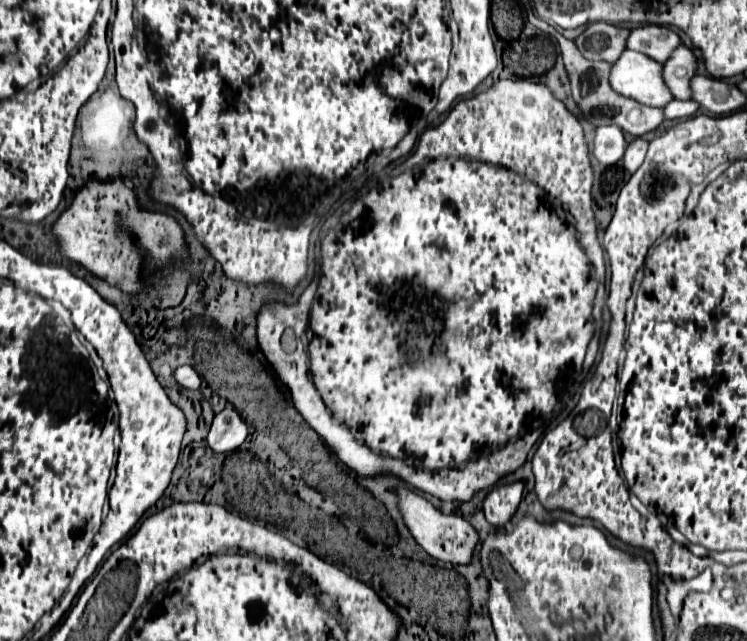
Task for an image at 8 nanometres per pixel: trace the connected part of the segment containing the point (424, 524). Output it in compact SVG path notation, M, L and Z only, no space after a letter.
M404 486L394 488L394 492L398 496L398 510L400 510L402 518L404 518L404 524L408 526L408 530L416 538L416 542L432 558L442 560L442 562L454 562L454 564L468 564L470 562L472 550L478 544L478 534L462 516L442 514L428 500L424 500L422 496L414 494L412 490L408 490Z

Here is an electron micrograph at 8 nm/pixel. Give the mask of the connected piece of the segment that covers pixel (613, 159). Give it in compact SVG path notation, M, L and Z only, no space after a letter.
M618 126L596 128L592 154L600 164L604 164L604 166L616 164L624 156L624 150L626 150L626 140Z

